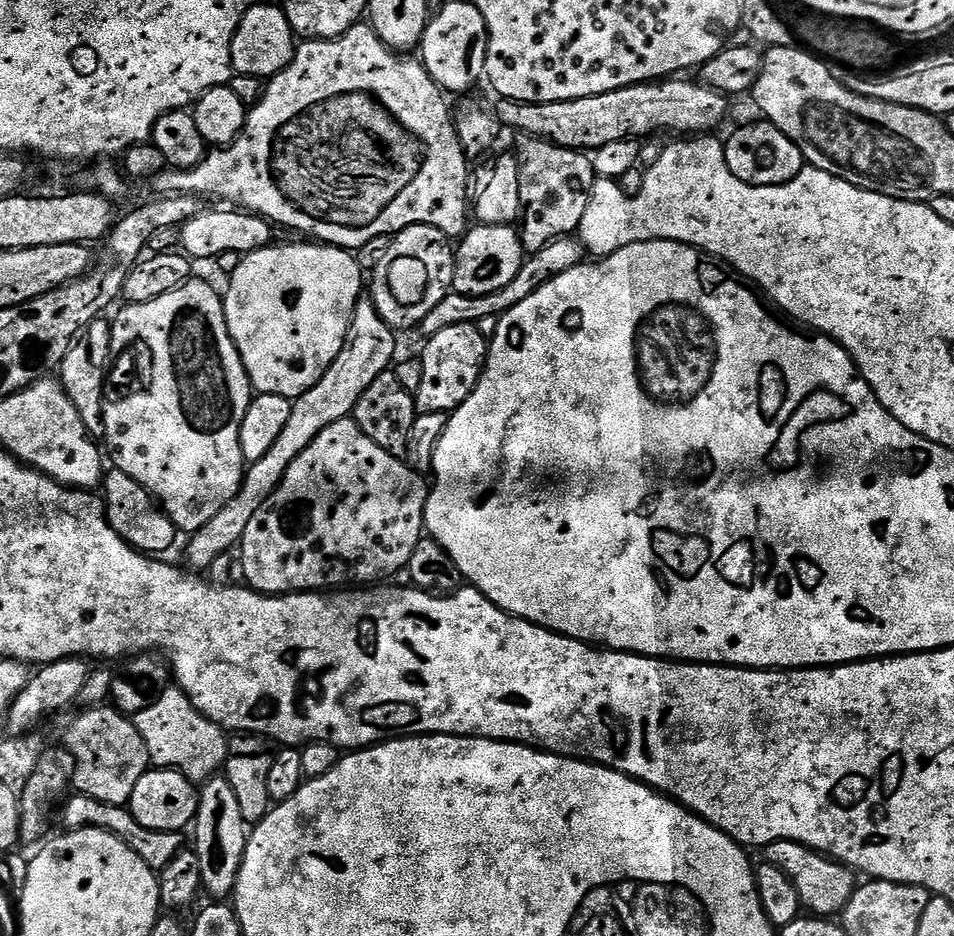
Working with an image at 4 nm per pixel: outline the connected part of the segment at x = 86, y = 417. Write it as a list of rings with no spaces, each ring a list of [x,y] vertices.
[[[97,318],[73,344],[58,369],[60,385],[66,390],[70,402],[74,402],[78,418],[82,418],[89,436],[93,438],[103,437],[104,434],[104,385],[108,379],[111,359],[111,323],[107,319]]]

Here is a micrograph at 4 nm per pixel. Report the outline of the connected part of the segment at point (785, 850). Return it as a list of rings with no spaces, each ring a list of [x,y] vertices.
[[[779,840],[773,844],[765,844],[762,849],[763,859],[769,864],[773,864],[788,876],[796,889],[800,899],[801,909],[808,908],[813,917],[832,918],[843,913],[844,907],[850,902],[852,893],[858,887],[857,877],[851,868],[846,868],[842,864],[837,864],[835,860],[829,860],[828,857],[814,852],[812,849],[802,846],[798,842],[789,840]]]

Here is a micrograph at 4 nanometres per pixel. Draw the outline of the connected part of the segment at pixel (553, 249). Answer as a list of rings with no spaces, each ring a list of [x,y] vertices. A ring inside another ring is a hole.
[[[571,234],[552,240],[544,249],[538,250],[537,253],[529,255],[525,259],[514,282],[510,282],[510,286],[502,286],[502,290],[498,290],[494,294],[482,294],[481,296],[467,296],[455,290],[449,292],[446,298],[442,298],[442,302],[438,302],[438,306],[434,306],[434,310],[430,310],[430,314],[426,314],[426,318],[418,325],[418,332],[421,332],[421,337],[427,338],[438,334],[438,330],[446,330],[446,326],[479,325],[480,320],[490,319],[489,321],[491,321],[493,318],[499,318],[514,306],[518,306],[518,302],[530,298],[530,294],[534,294],[534,290],[538,290],[558,274],[585,263],[585,260],[586,249],[575,235]]]

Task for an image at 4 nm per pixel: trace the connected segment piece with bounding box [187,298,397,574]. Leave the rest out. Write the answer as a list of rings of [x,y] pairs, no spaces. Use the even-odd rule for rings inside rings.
[[[362,298],[356,304],[343,349],[339,351],[338,357],[327,368],[319,382],[310,391],[295,397],[290,418],[278,436],[278,441],[262,458],[247,465],[238,494],[234,494],[234,498],[230,498],[230,502],[226,502],[226,506],[222,506],[222,510],[218,510],[218,514],[214,514],[214,518],[206,522],[206,526],[191,533],[187,567],[193,573],[204,574],[219,556],[226,555],[231,548],[233,551],[246,534],[250,518],[254,518],[254,514],[258,514],[260,507],[272,497],[286,470],[301,450],[305,449],[326,426],[349,419],[355,413],[358,400],[369,389],[370,383],[393,365],[396,354],[395,336],[395,329],[389,327],[380,317],[371,299]]]

